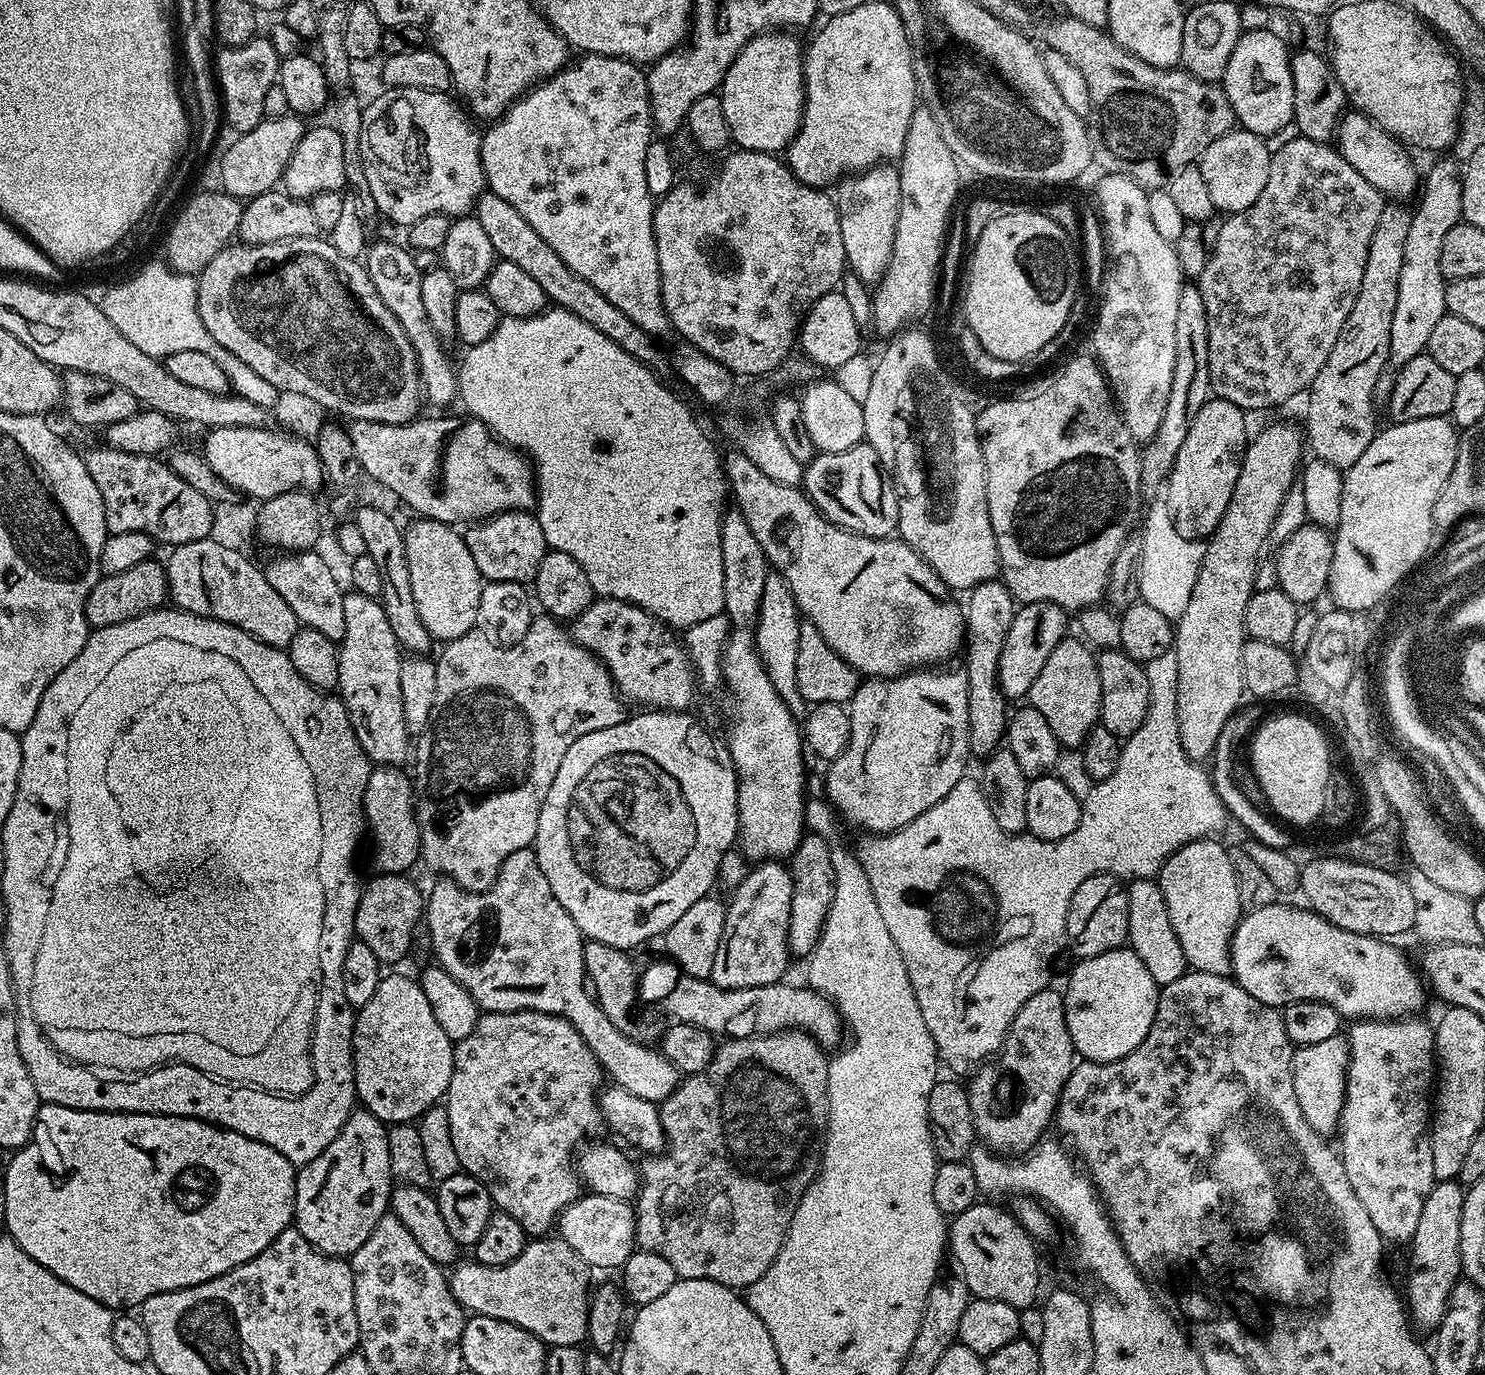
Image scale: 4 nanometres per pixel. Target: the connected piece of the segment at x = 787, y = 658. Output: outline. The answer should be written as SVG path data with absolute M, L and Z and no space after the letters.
M773 572L769 573L766 586L763 587L759 618L756 623L756 652L764 664L770 682L774 682L774 690L778 690L778 694L794 714L803 713L806 708L806 701L800 696L796 678L798 634L801 623L799 608L794 602L793 595L790 594L783 576Z

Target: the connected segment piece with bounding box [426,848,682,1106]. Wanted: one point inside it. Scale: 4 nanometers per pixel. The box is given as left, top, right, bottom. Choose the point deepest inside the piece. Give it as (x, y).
(513, 948)

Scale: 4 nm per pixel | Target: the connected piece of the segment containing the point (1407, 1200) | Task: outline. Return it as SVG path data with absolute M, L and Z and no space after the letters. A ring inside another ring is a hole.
M1415 1015L1405 1016L1399 1020L1357 1020L1346 1032L1348 1037L1348 1077L1344 1091L1344 1109L1340 1115L1338 1137L1338 1155L1344 1164L1346 1178L1350 1178L1350 1186L1354 1186L1354 1194L1358 1194L1358 1202L1366 1206L1366 1214L1370 1214L1370 1222L1380 1231L1385 1241L1411 1241L1414 1230L1418 1226L1418 1218L1422 1214L1422 1202L1426 1194L1430 1194L1433 1184L1437 1183L1434 1174L1434 1150L1432 1149L1432 1134L1430 1131L1430 1093L1434 1088L1434 1065L1436 1062L1436 1034L1431 1023L1416 1020Z

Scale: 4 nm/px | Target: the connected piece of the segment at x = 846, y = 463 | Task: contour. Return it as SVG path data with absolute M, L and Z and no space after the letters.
M866 442L841 452L822 452L804 469L802 491L828 519L863 536L892 536L898 528L896 485Z

